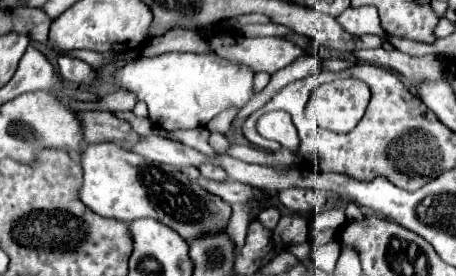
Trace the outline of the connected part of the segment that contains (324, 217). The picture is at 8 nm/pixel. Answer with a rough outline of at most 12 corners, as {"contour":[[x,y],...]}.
{"contour":[[344,208],[322,210],[314,230],[338,228],[346,222]]}

